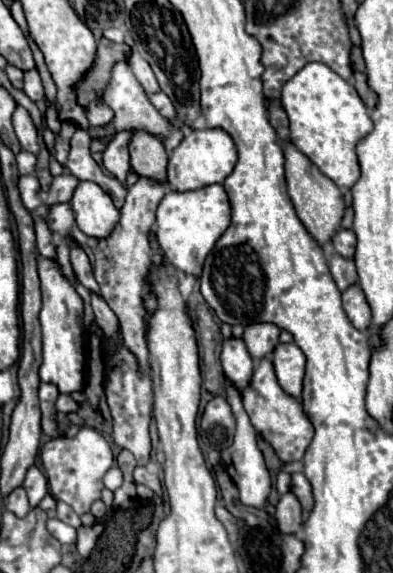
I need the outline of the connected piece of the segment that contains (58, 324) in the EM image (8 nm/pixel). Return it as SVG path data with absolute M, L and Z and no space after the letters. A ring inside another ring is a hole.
M37 256L39 278L41 278L41 328L43 328L43 364L39 368L39 376L43 382L53 382L59 392L69 394L75 390L83 390L83 300L73 288L73 284L63 276L61 266L53 258Z

